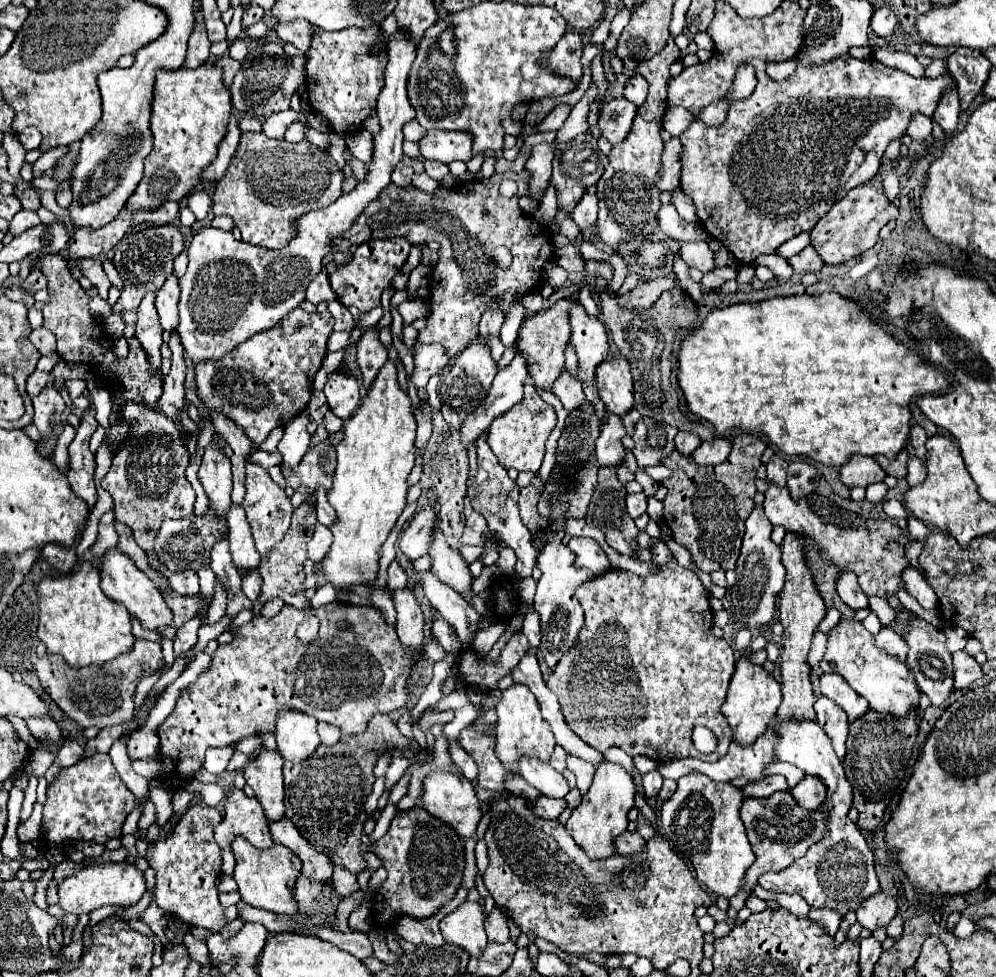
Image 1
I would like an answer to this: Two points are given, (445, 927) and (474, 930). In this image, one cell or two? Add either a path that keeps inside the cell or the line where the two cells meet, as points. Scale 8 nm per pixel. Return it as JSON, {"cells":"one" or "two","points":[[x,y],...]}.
{"cells":"one","points":[[460,927]]}

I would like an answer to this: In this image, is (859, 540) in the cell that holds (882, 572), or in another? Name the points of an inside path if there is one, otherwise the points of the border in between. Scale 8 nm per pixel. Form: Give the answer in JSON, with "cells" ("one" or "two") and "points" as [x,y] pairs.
{"cells":"one","points":[[865,554]]}

